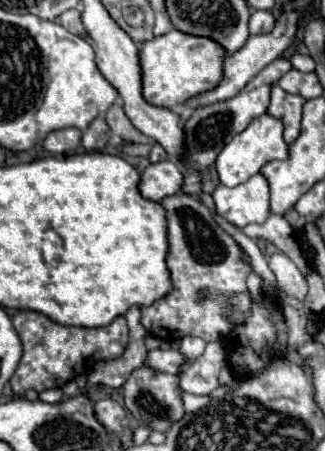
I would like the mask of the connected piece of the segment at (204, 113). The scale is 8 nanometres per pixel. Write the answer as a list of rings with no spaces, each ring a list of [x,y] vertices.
[[[278,58],[270,66],[266,66],[254,80],[250,80],[238,96],[194,110],[194,114],[182,126],[182,130],[184,130],[184,152],[182,152],[182,156],[176,158],[176,162],[180,162],[182,174],[184,174],[182,192],[186,192],[186,194],[198,194],[200,192],[202,178],[208,172],[208,168],[214,164],[218,152],[234,138],[232,134],[240,134],[254,118],[266,114],[268,104],[270,104],[270,86],[274,82],[278,82],[280,76],[288,70],[292,70],[292,64],[286,58]]]

